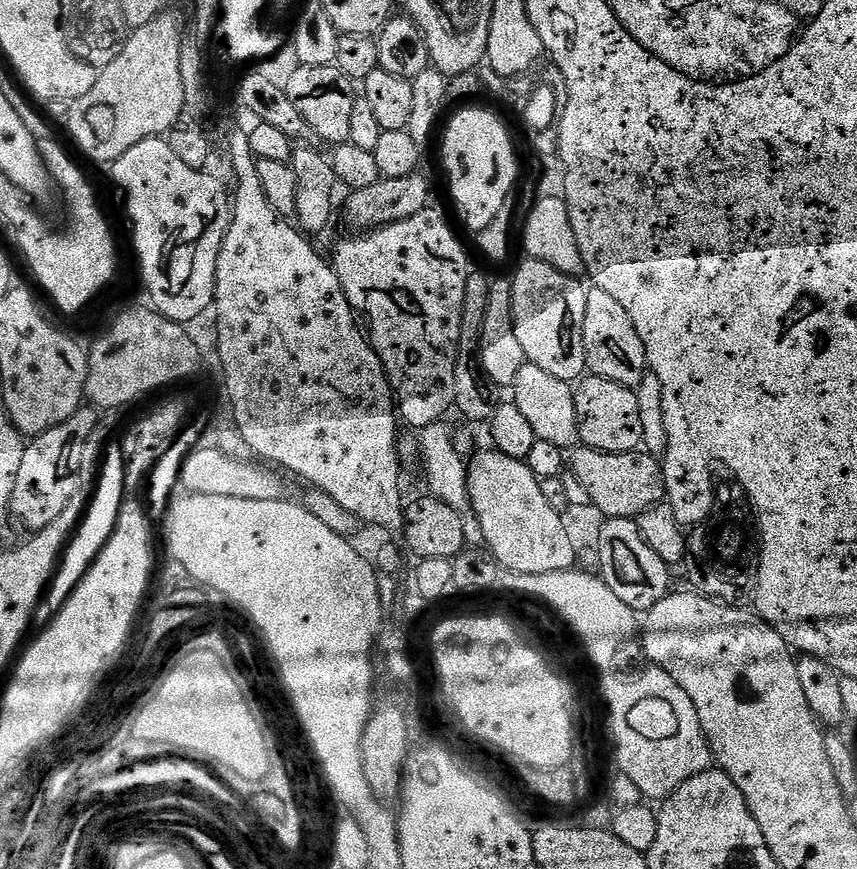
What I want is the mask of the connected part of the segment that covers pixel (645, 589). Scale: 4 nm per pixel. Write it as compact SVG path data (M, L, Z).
M605 519L600 532L600 544L598 550L598 561L600 560L601 577L610 586L626 606L630 606L637 614L646 614L655 606L662 597L669 593L670 568L662 562L658 554L646 545L637 528L636 522L631 519Z

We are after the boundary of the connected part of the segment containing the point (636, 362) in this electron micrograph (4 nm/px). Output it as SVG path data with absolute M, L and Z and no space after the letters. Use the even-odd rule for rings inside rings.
M592 286L588 288L586 298L586 322L582 326L582 342L586 354L586 369L591 375L618 382L618 386L637 389L643 376L650 370L646 358L646 346L638 330L634 327L634 318L606 290Z

